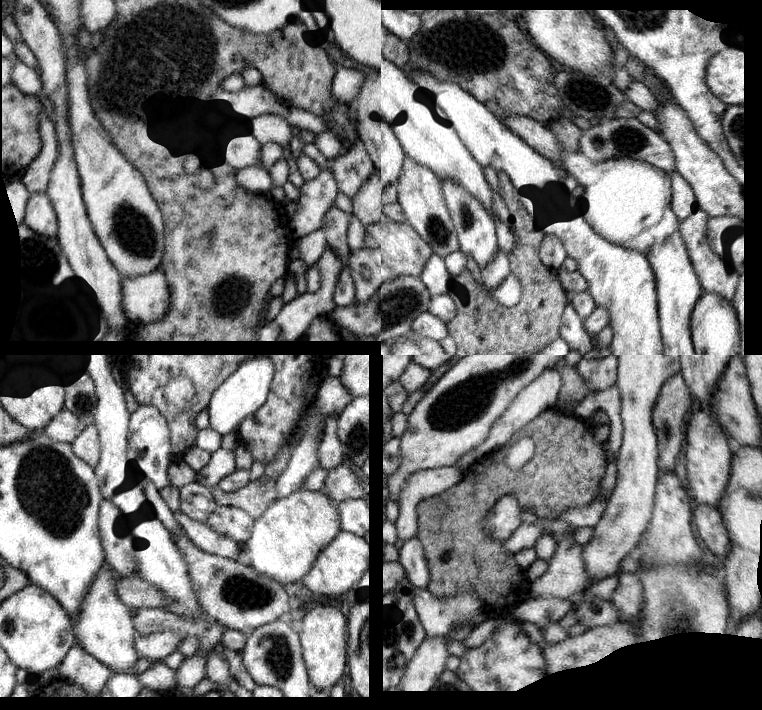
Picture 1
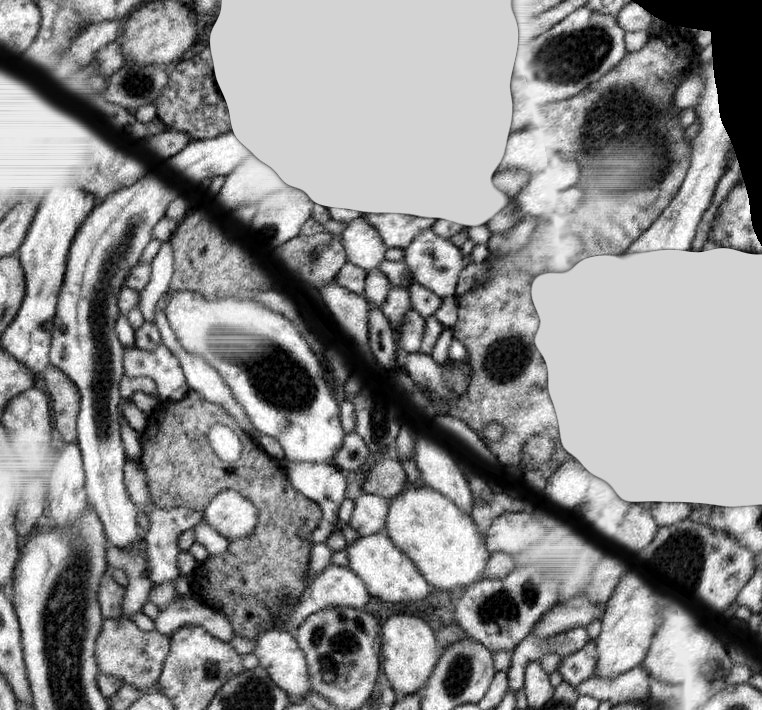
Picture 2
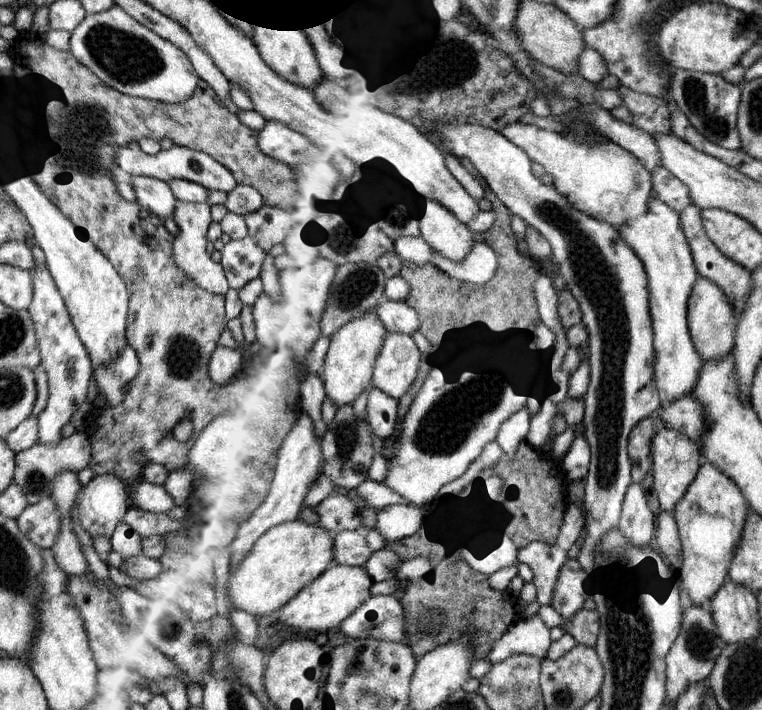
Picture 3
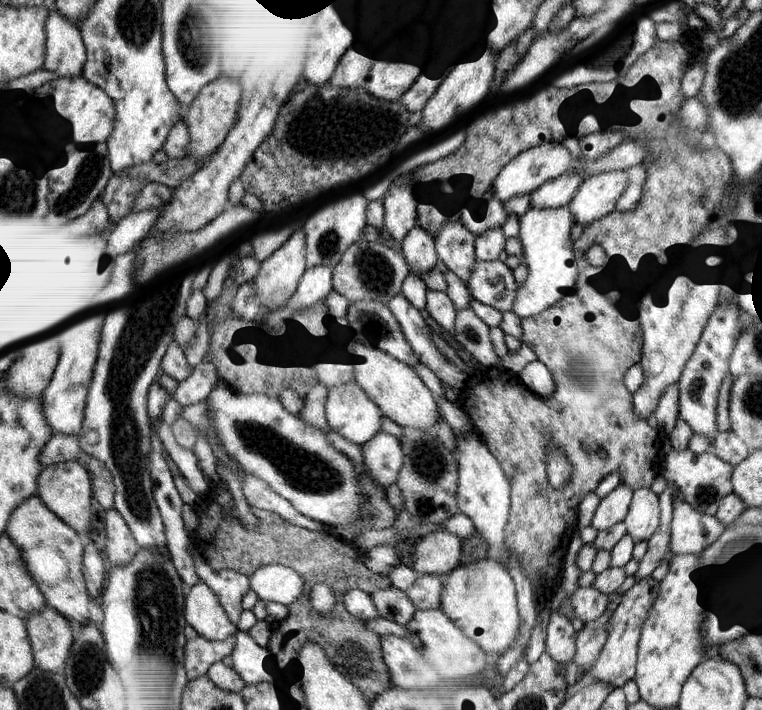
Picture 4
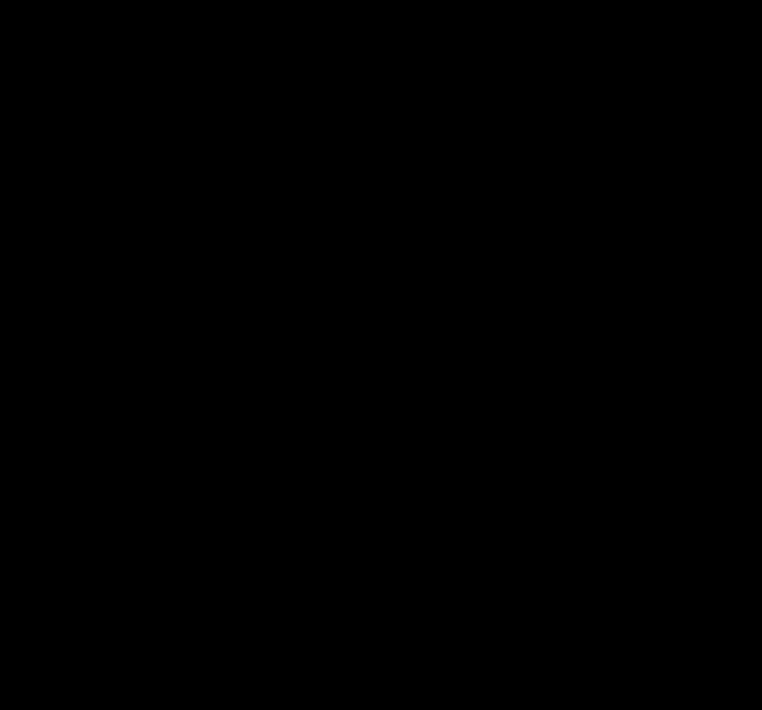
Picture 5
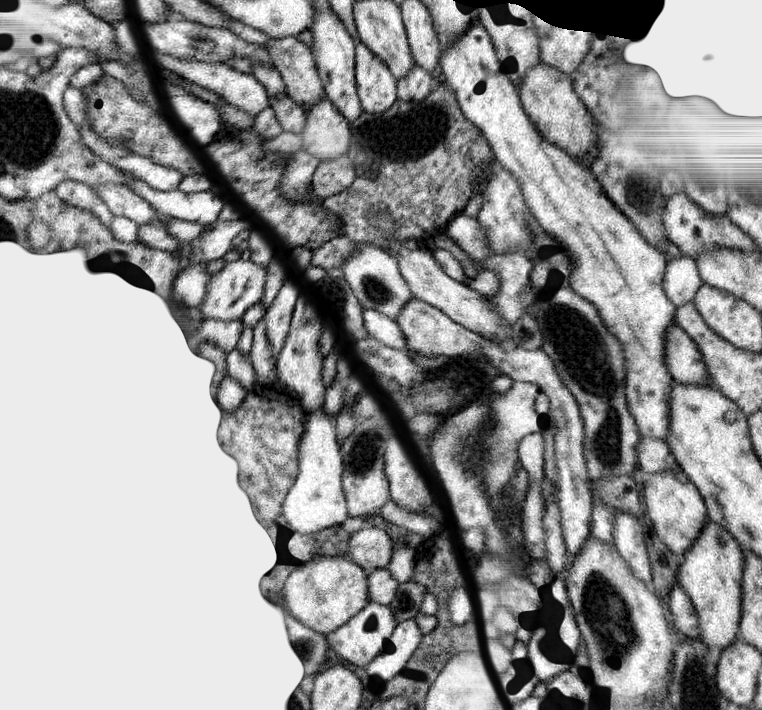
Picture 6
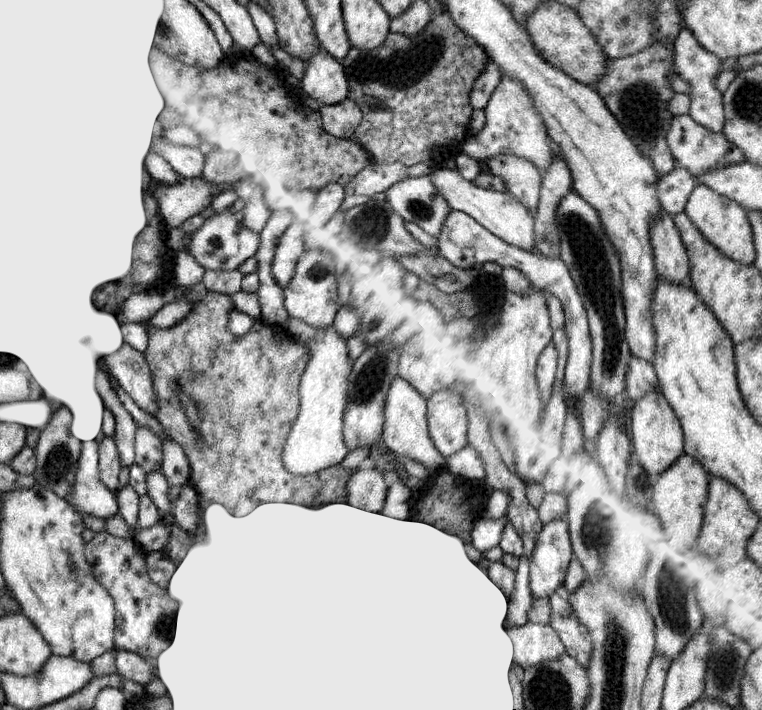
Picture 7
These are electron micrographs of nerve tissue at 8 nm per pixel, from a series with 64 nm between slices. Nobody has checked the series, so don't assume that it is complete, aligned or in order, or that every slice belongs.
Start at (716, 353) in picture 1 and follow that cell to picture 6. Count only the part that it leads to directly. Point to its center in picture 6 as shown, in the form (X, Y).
(683, 359)

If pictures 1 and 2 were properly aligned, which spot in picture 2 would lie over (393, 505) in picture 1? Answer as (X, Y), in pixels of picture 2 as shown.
(347, 505)

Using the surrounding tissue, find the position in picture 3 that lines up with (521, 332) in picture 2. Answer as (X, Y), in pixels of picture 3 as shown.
(174, 332)

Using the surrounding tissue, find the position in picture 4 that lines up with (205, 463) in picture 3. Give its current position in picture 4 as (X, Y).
(565, 479)

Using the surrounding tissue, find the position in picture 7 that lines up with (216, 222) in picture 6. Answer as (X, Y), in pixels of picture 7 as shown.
(203, 178)

